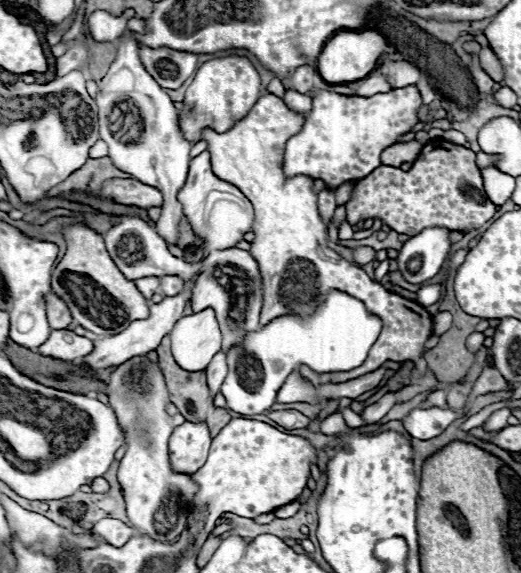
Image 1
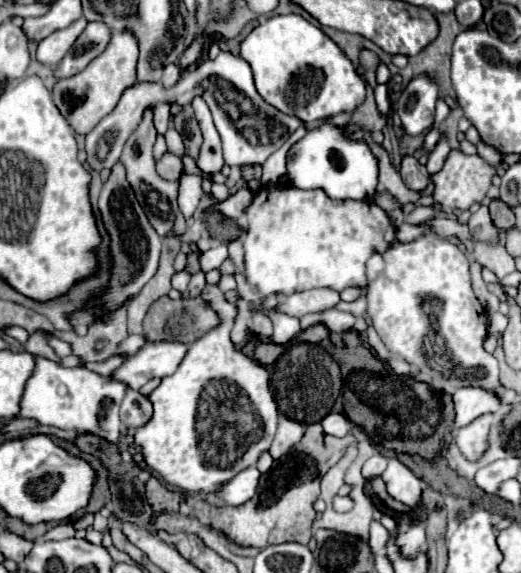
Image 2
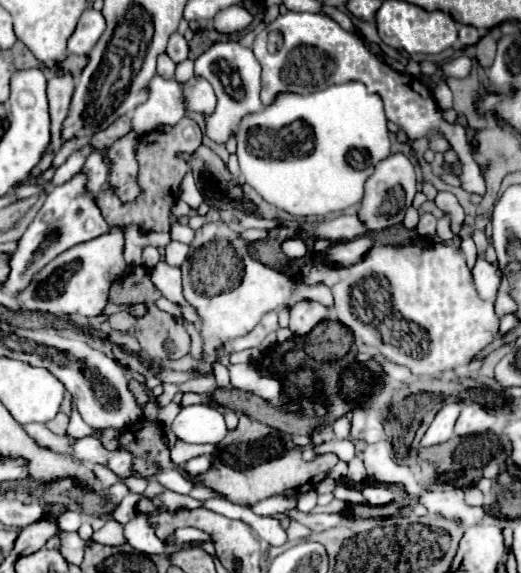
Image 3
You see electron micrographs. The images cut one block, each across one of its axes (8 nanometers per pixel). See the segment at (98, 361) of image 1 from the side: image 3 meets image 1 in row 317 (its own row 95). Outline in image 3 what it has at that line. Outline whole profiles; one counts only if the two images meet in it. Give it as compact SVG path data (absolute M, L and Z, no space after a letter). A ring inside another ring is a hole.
M154 76L150 82L150 94L144 104L132 112L132 126L142 136L156 126L176 126L184 118L182 86L176 80L164 80Z

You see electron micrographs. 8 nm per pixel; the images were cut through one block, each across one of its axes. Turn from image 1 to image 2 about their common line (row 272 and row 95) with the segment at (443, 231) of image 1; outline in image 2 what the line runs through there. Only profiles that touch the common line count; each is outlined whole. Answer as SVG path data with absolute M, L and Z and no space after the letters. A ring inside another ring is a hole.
M418 76L406 86L398 100L398 116L408 136L418 136L432 128L436 100L438 86L428 76Z

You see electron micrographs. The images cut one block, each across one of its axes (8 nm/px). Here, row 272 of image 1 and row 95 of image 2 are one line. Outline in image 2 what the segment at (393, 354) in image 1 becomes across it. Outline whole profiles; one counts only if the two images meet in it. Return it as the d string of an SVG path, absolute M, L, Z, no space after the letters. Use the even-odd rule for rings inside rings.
M298 14L264 20L242 42L240 56L252 66L258 94L280 112L298 116L308 124L338 112L352 114L366 100L366 84L350 58L328 34ZM312 72L320 72L316 80L308 78Z

